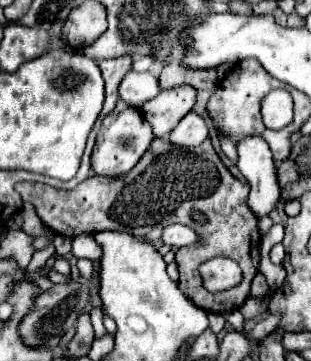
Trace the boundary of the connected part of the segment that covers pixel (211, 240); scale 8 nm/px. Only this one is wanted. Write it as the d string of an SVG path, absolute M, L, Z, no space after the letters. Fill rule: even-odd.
M156 138L152 142L152 146L148 148L148 152L142 156L142 160L124 176L114 176L114 178L106 178L106 176L92 176L86 178L84 182L80 182L74 190L66 192L66 190L56 190L52 186L46 184L38 184L38 182L20 182L16 184L16 192L22 196L24 202L34 204L40 220L44 220L44 224L52 230L56 230L56 234L64 236L64 238L76 238L76 236L86 236L86 234L94 234L94 232L102 232L102 230L120 230L120 232L130 232L136 238L144 238L154 226L172 226L172 224L182 224L191 227L200 236L200 242L192 246L184 246L176 252L176 264L178 264L178 272L180 272L180 290L200 308L208 310L208 312L216 312L216 314L226 314L232 312L236 308L240 308L244 304L244 300L248 298L250 292L250 282L258 272L258 240L260 240L260 232L258 232L258 220L256 216L250 212L250 208L246 206L248 200L248 184L242 184L240 180L236 180L220 162L218 154L214 152L210 140L206 140L204 144L196 146L196 148L178 148L174 144L170 144L168 140ZM198 210L206 216L206 222L200 226L192 220L192 212ZM132 214L154 214L152 218L158 222L132 222ZM212 258L232 258L240 264L242 272L244 272L244 280L242 284L224 290L224 292L208 292L202 286L200 274L198 274L198 266L206 260Z

